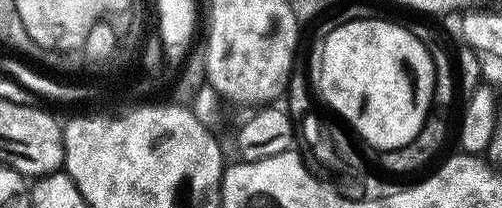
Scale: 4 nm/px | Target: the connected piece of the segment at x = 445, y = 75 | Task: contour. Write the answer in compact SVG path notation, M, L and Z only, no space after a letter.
M420 21L407 22L406 27L413 33L419 41L424 42L428 49L430 59L434 63L434 71L436 72L436 92L432 95L432 108L424 126L418 131L418 135L414 135L414 139L410 139L410 143L406 143L397 149L386 149L379 154L379 168L385 174L395 175L397 178L404 177L407 173L416 173L419 169L427 170L432 160L440 153L440 148L444 145L444 140L448 137L448 108L452 105L452 96L458 93L458 81L454 76L454 57L448 54L448 49L432 34L432 29L428 25L423 25Z

